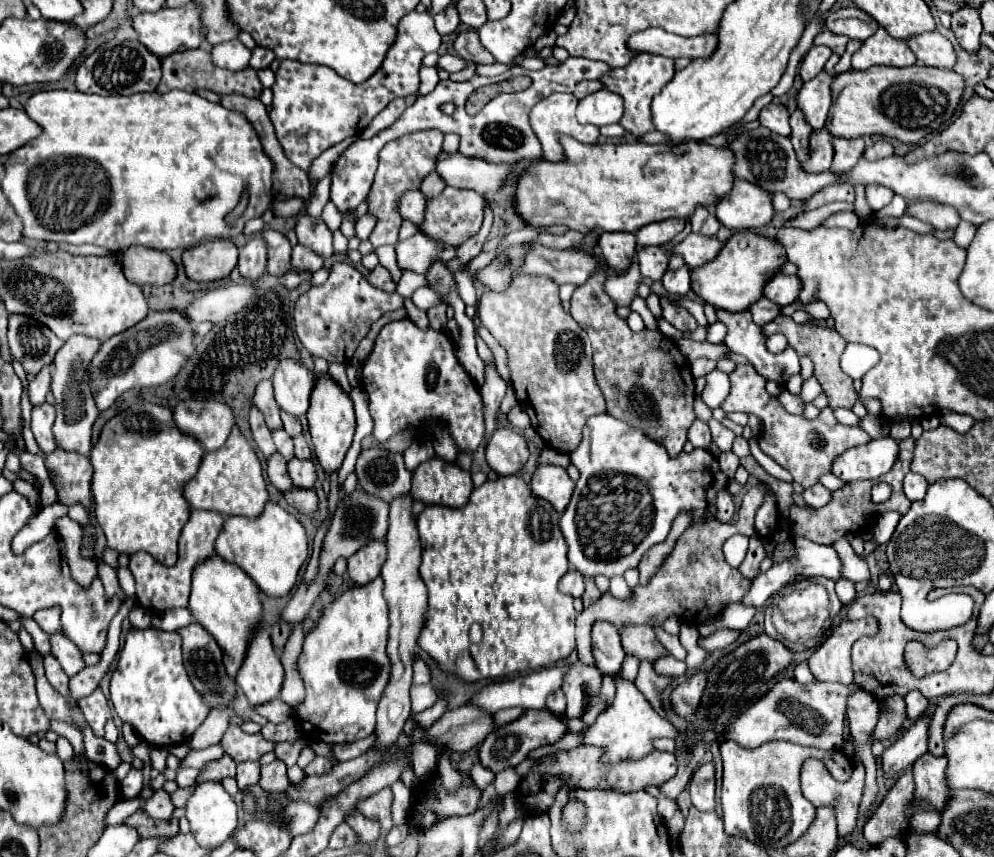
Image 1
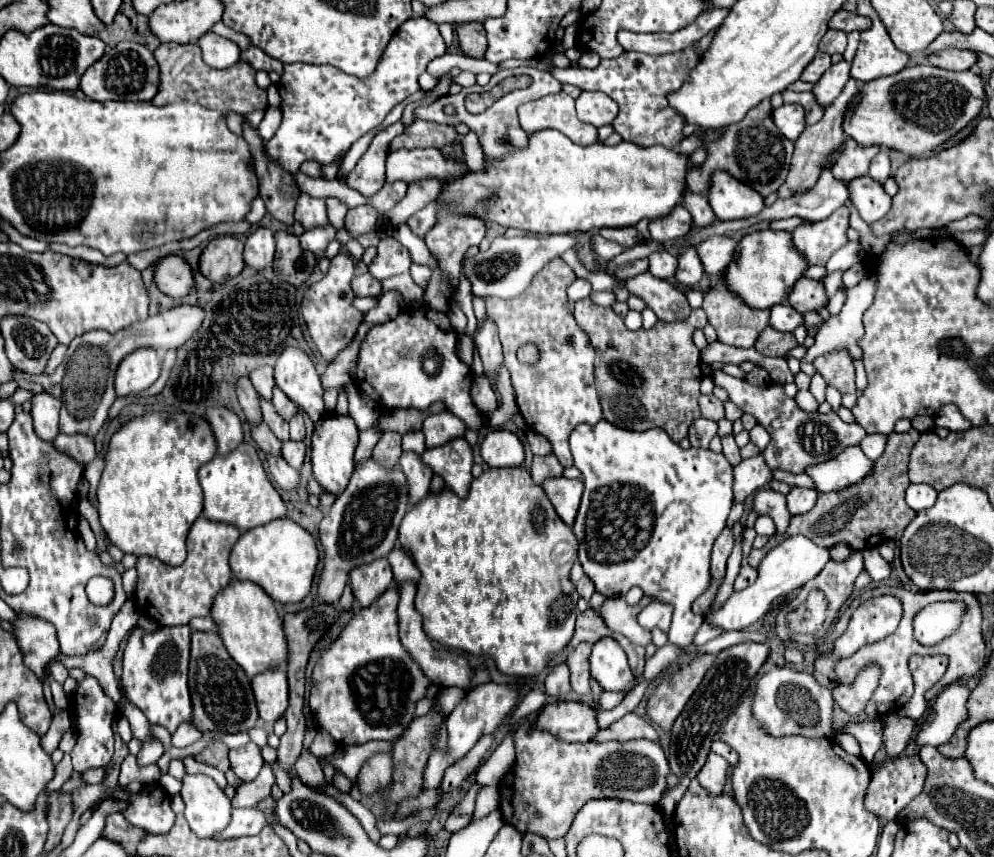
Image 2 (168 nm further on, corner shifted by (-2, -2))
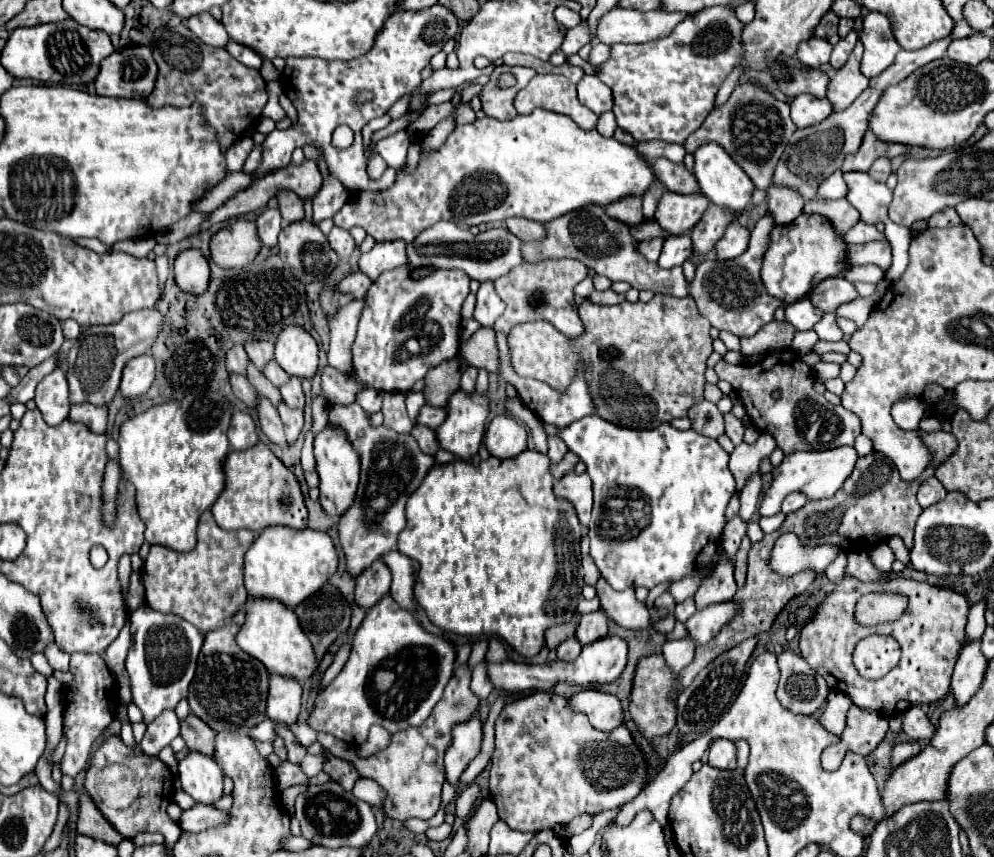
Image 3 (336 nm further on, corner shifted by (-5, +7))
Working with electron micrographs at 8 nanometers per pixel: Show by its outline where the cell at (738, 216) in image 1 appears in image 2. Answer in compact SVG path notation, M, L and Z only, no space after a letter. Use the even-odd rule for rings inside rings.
M713 171L711 187L709 187L709 205L717 219L743 219L757 215L765 205L763 197L749 189L749 185L729 177L725 171Z

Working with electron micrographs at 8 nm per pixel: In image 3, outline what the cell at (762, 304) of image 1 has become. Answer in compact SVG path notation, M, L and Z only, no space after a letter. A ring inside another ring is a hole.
M804 298L804 300L796 300L792 304L786 304L784 316L798 330L810 330L822 318L822 312L816 306L812 306L812 302L808 298Z

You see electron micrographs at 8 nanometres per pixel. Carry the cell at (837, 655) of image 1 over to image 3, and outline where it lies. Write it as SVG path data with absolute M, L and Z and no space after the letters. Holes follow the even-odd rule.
M872 592L864 594L856 604L856 622L862 626L876 626L882 622L892 622L904 614L906 600L898 594Z

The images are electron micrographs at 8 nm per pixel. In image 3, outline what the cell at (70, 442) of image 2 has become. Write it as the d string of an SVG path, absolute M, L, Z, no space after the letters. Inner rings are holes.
M84 402L84 404L74 404L70 408L70 416L68 418L72 422L86 424L90 432L104 434L106 432L106 416L108 416L108 408L106 406L92 406L92 404Z

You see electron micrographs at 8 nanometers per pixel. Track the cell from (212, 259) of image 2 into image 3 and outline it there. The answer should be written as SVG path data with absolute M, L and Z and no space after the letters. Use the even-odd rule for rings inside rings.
M236 220L234 226L220 228L210 242L210 258L220 268L244 268L260 252L262 244L256 236L256 224Z

